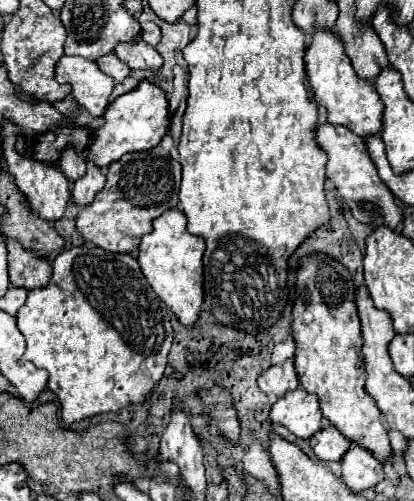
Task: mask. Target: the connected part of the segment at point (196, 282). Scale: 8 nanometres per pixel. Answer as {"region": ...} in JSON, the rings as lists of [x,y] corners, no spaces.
{"region":[[[168,209],[154,221],[154,231],[142,237],[138,249],[138,263],[154,293],[174,311],[182,325],[194,325],[204,301],[202,289],[202,255],[204,239],[186,231],[186,215],[180,209]]]}

